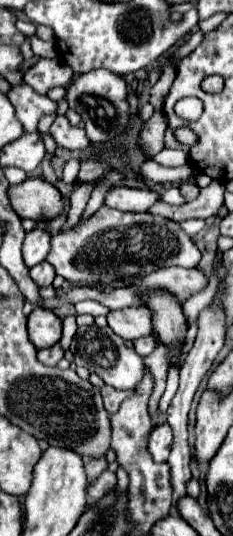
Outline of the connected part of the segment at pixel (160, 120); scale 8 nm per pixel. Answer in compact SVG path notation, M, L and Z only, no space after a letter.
M154 111L154 115L148 121L142 121L142 129L138 133L138 147L146 157L154 157L164 149L166 129L168 121L162 111Z

